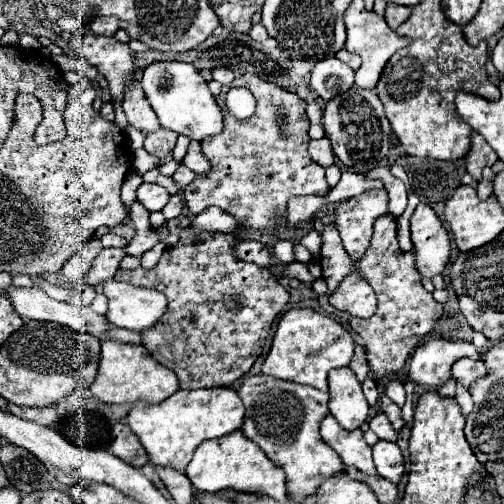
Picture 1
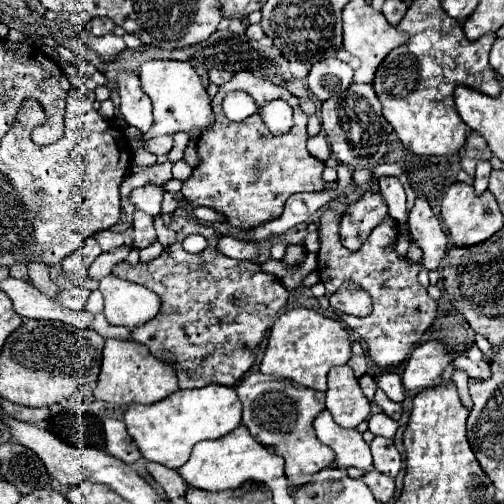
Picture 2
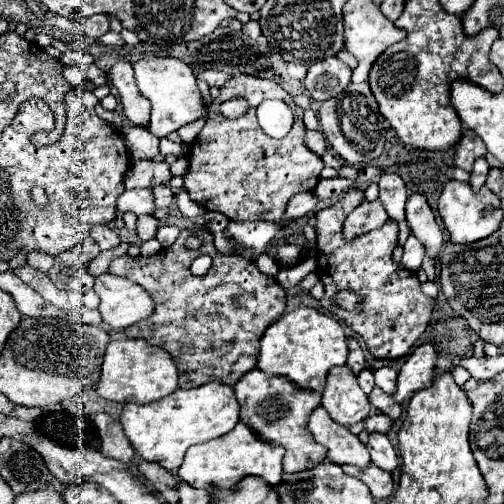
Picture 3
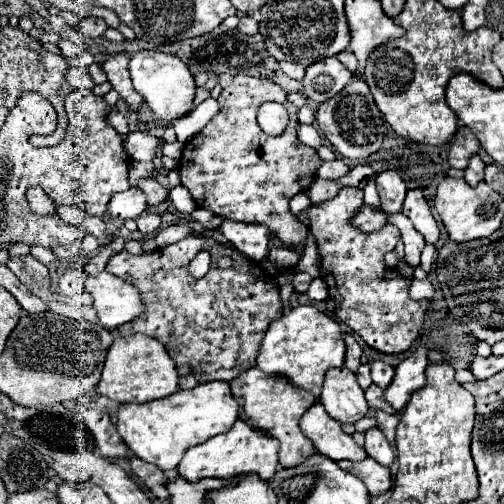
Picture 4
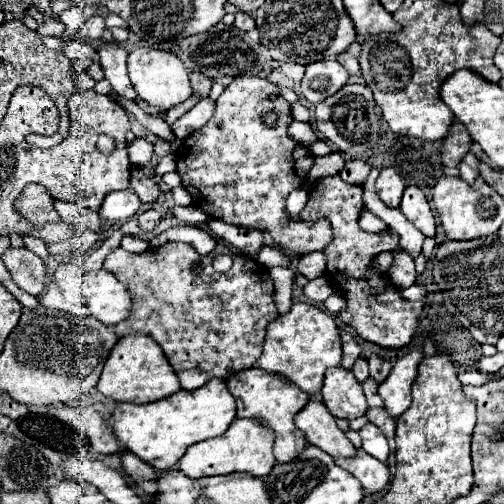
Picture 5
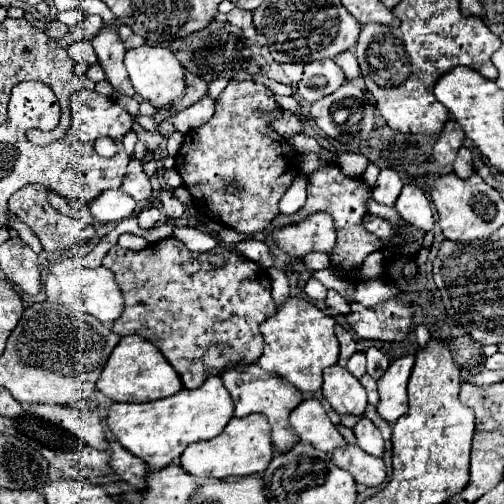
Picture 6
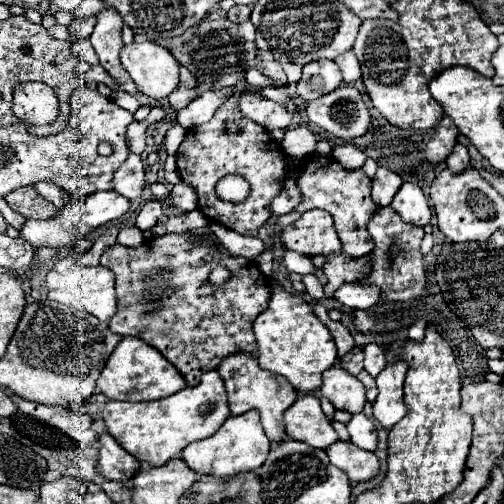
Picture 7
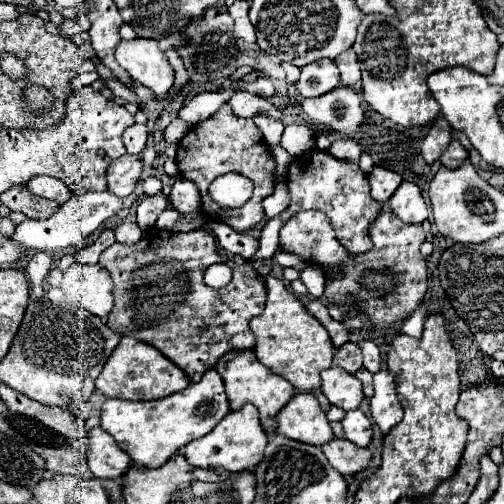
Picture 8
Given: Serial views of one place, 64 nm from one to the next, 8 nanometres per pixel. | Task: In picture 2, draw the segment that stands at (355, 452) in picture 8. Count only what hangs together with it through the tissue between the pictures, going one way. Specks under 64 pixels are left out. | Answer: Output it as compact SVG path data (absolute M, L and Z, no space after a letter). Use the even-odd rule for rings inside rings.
M370 470L370 472L364 472L360 480L372 490L372 494L378 502L392 500L392 496L394 496L394 478L392 476L386 476L378 470Z

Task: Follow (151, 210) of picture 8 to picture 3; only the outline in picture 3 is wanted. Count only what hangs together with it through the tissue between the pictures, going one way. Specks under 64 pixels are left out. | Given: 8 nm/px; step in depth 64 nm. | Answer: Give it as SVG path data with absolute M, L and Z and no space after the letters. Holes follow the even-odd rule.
M138 216L136 232L138 232L138 236L140 236L140 238L142 238L142 242L144 242L144 240L154 238L154 234L156 234L158 226L160 226L160 220L158 220L156 216Z

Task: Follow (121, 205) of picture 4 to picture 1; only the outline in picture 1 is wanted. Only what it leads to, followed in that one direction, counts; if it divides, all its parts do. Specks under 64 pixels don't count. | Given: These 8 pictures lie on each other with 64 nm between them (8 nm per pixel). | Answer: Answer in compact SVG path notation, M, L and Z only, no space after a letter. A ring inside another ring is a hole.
M140 184L136 190L136 200L148 210L148 212L158 212L166 206L170 194L158 186L158 184Z

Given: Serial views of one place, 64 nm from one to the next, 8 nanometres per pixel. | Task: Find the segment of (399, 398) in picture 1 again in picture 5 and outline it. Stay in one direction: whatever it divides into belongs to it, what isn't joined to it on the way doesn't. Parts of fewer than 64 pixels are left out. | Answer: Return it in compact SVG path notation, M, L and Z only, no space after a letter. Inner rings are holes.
M370 354L368 364L370 364L370 376L372 376L376 382L384 380L384 376L388 376L388 372L390 372L390 368L392 368L392 364L390 364L388 360L384 360L382 356L378 356L378 354Z

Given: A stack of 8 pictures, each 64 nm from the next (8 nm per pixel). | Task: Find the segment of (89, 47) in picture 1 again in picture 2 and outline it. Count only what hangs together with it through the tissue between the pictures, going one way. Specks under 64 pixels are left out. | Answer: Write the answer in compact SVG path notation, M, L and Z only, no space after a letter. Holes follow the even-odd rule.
M80 32L78 38L86 46L90 46L94 52L98 52L102 56L102 60L112 60L118 52L122 52L126 48L124 40L116 34L106 34L106 36L96 38L96 36L88 36L88 32Z

